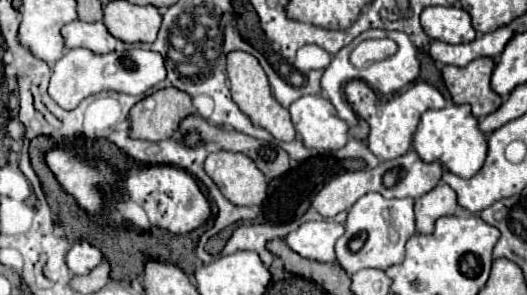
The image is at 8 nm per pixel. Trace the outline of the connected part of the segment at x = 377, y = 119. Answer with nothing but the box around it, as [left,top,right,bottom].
[344,80,444,160]

